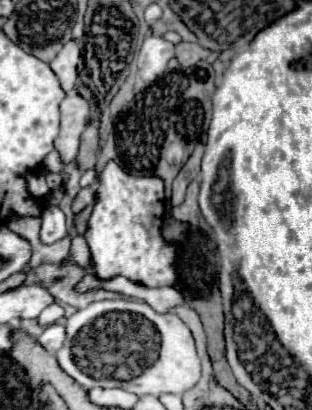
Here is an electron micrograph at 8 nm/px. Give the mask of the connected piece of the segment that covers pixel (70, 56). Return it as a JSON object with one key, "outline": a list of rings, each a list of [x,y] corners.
{"outline":[[[70,40],[64,44],[62,52],[50,62],[50,68],[56,72],[56,76],[60,78],[60,84],[66,92],[70,92],[76,86],[78,80],[78,72],[76,66],[82,58],[82,40]]]}

